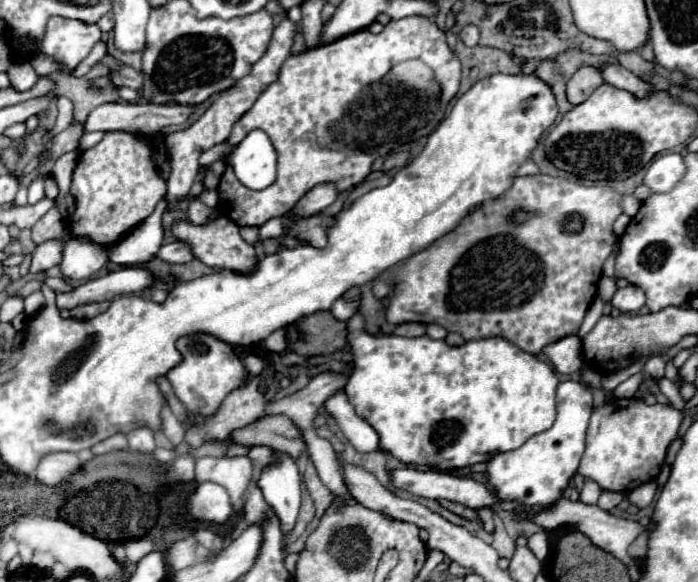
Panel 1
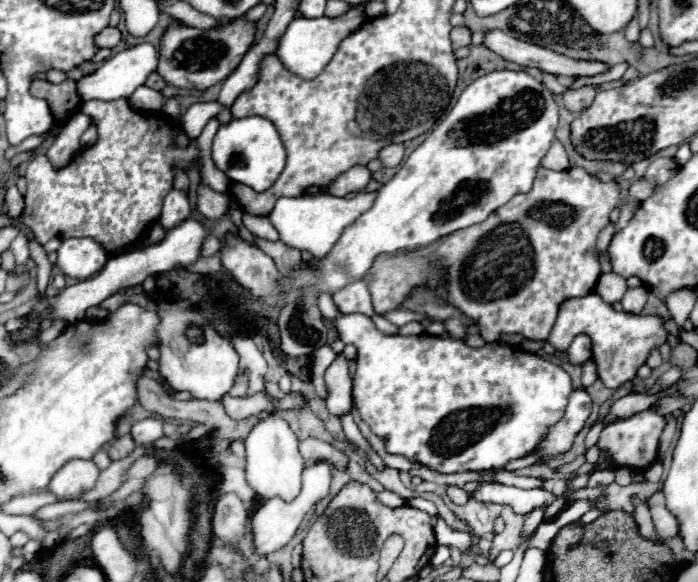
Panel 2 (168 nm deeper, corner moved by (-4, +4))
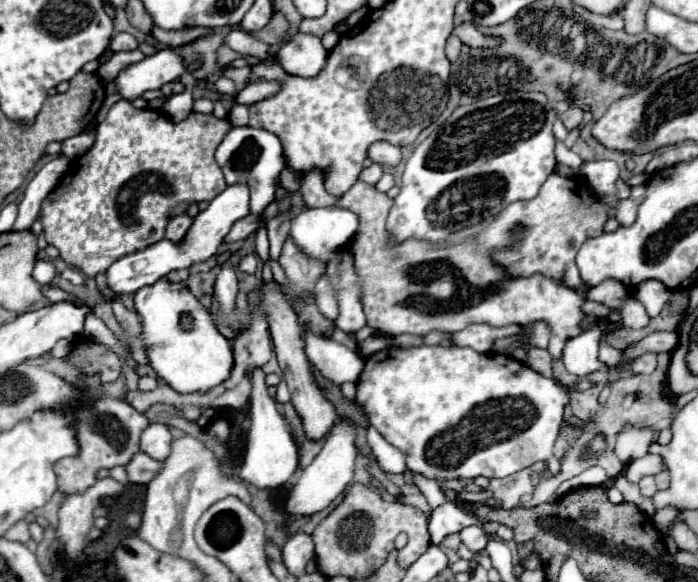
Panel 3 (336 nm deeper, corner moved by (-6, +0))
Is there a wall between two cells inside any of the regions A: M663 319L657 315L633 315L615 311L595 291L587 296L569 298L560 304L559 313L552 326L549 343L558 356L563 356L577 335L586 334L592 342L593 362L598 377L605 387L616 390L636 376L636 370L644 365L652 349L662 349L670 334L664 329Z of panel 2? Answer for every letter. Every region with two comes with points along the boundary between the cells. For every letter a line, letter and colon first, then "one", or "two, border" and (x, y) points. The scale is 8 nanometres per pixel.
A: one

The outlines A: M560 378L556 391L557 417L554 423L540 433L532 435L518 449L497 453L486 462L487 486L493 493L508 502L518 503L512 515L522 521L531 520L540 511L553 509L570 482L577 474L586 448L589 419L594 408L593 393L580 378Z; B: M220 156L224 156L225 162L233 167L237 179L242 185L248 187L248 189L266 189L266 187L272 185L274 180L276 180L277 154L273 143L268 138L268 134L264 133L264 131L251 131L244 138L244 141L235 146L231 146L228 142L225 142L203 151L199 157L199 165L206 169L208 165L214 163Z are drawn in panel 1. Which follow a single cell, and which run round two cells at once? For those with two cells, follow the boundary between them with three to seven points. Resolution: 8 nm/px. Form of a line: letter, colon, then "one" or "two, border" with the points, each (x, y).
A: one
B: one

